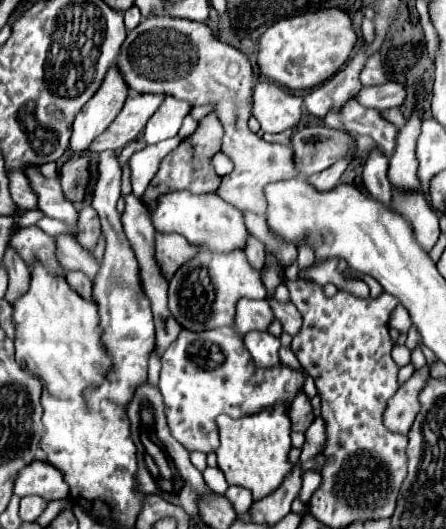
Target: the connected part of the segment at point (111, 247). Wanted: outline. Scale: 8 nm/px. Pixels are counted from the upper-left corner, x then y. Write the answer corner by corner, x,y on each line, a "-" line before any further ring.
107,150
99,154
97,164
97,184
93,190
91,206
97,210
103,226
103,234
107,238
105,256
101,262
101,270
93,284
93,298
99,306
101,324
105,324
105,346
109,356
115,362
115,370
107,376
107,380
97,390
87,390
87,402
91,408
99,408
101,400
113,400
115,404
127,408
127,402
131,400
135,388
147,380
147,358
151,350
155,348
155,324
151,314
149,300
141,294
141,282
139,282
139,262
123,234
121,216
117,212
117,200
121,198
121,166
117,160
117,154

